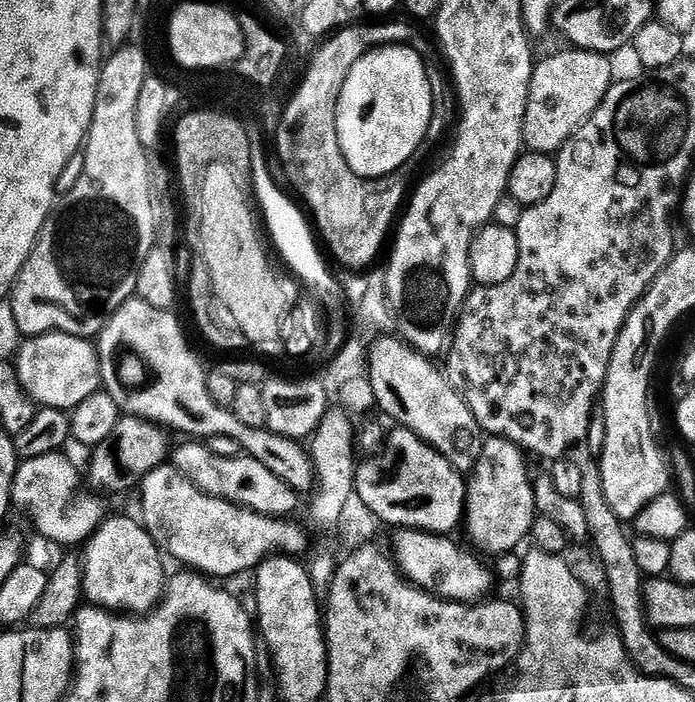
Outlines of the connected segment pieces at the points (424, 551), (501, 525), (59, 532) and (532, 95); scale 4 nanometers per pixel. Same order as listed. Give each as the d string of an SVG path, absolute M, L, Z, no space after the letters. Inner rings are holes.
M402 528L395 535L391 551L394 553L396 567L404 573L408 583L442 600L457 600L459 604L474 604L493 595L492 572L479 560L481 557L475 551L467 552L459 548L448 536L419 532L416 528Z
M500 436L487 437L466 482L464 530L481 553L504 554L531 535L537 518L533 477L525 453Z
M57 451L52 453L42 454L40 457L30 457L28 459L21 459L19 461L16 477L14 478L14 486L12 487L12 508L18 510L21 508L22 511L26 512L32 518L32 524L45 536L48 540L53 540L56 544L77 544L77 546L83 545L88 539L96 532L97 528L104 523L106 519L106 511L104 512L104 504L99 495L91 494L92 496L87 496L86 493L80 492L80 480L82 484L82 472L76 469L76 464L71 460L70 457L64 456L63 451Z
M556 52L532 69L524 114L523 147L529 152L559 153L565 142L590 119L612 89L612 64L603 52Z

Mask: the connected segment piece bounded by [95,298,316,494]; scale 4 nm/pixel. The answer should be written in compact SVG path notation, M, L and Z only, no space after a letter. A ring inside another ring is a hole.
M133 298L125 302L108 319L95 341L96 353L100 355L100 379L103 391L108 392L110 398L114 398L114 402L118 402L121 413L149 420L151 424L159 424L161 428L171 430L173 433L185 432L188 435L185 437L188 438L221 436L233 439L243 455L254 458L254 462L262 462L262 466L266 466L266 470L271 470L277 478L282 478L286 486L290 486L298 494L311 493L316 483L316 468L312 464L309 449L301 441L291 440L282 434L274 434L268 428L242 426L242 422L238 422L231 408L218 406L218 402L210 398L208 372L200 365L199 358L192 353L192 348L184 337L184 328L176 321L174 313L172 310L163 312L150 306L150 302Z

